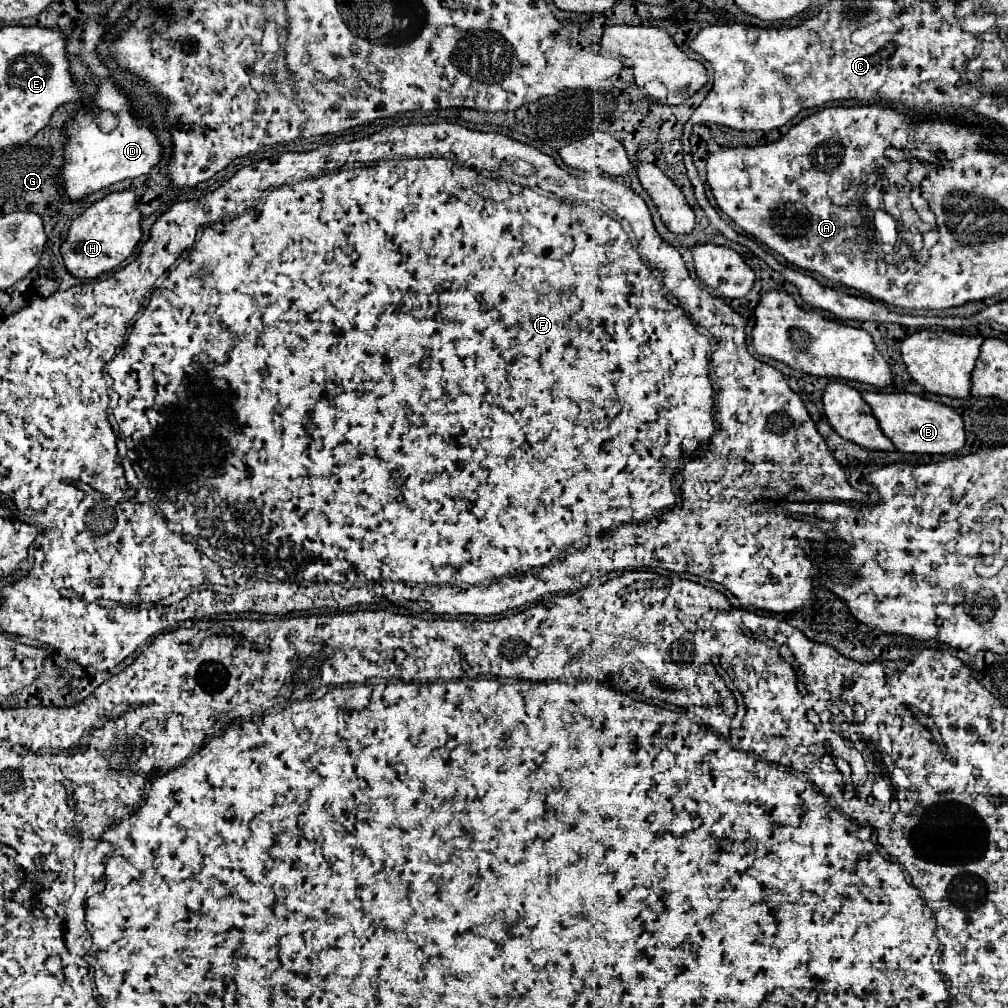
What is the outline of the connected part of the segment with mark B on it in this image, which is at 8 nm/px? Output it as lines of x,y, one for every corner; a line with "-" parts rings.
862,393
872,407
882,433
906,453
956,453
966,445
966,431
962,417
948,405
922,399
912,393

